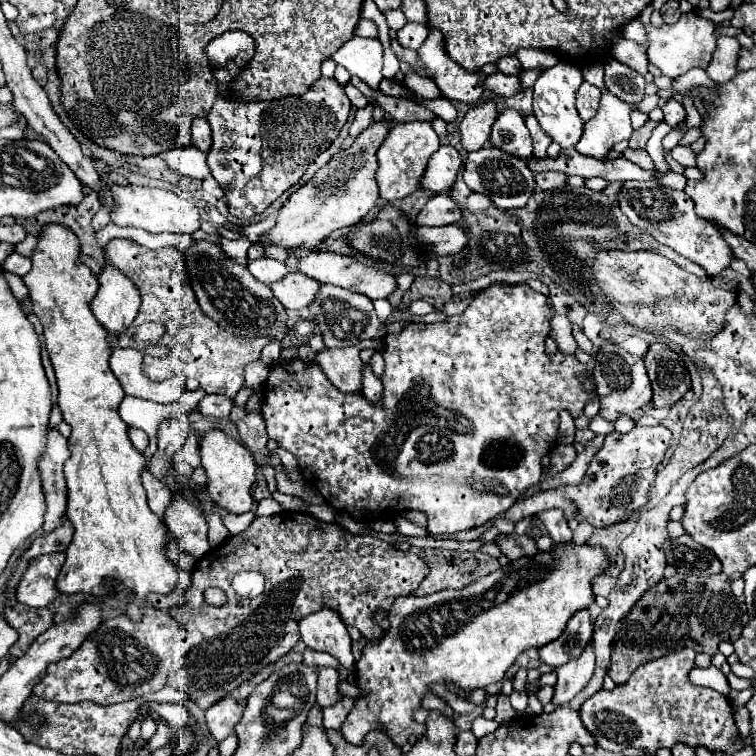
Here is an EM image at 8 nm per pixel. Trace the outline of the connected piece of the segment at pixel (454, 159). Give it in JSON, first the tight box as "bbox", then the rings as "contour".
{"bbox":[421,145,461,195],"contour":[[[441,145],[429,159],[427,171],[421,179],[421,189],[433,195],[449,191],[457,179],[457,171],[461,167],[461,157],[455,147]]]}

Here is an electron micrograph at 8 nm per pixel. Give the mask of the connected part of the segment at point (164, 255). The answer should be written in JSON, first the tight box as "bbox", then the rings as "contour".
{"bbox":[105,239,273,397],"contour":[[[111,239],[105,245],[105,257],[107,263],[119,269],[121,273],[125,273],[125,277],[129,277],[141,293],[141,307],[133,323],[133,329],[131,333],[123,333],[115,345],[143,351],[147,343],[133,339],[135,329],[149,321],[161,323],[165,325],[165,333],[159,339],[159,343],[171,347],[171,357],[167,359],[143,357],[143,373],[151,381],[165,381],[177,375],[185,375],[197,379],[207,393],[235,397],[243,387],[245,365],[257,361],[261,357],[261,349],[269,341],[273,341],[273,337],[235,337],[233,333],[227,333],[215,321],[211,321],[195,301],[195,293],[189,283],[183,253],[177,251],[175,247],[163,247],[151,251],[129,239]]]}

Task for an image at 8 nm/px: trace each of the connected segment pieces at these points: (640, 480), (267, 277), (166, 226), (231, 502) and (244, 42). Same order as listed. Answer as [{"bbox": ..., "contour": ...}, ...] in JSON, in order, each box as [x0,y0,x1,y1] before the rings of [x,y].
[{"bbox":[497,425,671,527],"contour":[[[663,425],[633,427],[625,435],[613,431],[605,437],[603,447],[591,459],[589,469],[577,487],[561,487],[555,491],[535,493],[529,499],[519,499],[511,509],[507,509],[507,513],[501,513],[497,519],[519,523],[525,517],[533,517],[547,509],[563,509],[567,519],[577,519],[579,523],[585,521],[593,527],[609,527],[647,503],[647,493],[655,479],[655,469],[669,447],[669,439],[671,431]]]},{"bbox":[249,257,289,285],"contour":[[[259,257],[259,259],[255,259],[255,261],[249,263],[249,273],[251,273],[255,279],[259,279],[261,283],[271,285],[271,283],[275,283],[275,281],[281,281],[281,279],[289,273],[289,269],[287,269],[287,265],[275,261],[275,259]]]},{"bbox":[111,185,199,233],"contour":[[[111,185],[115,207],[111,221],[123,227],[139,227],[149,233],[195,233],[199,229],[199,209],[193,201],[187,201],[165,189],[149,189],[139,185]]]},{"bbox":[199,429,257,513],"contour":[[[209,429],[201,441],[199,441],[199,455],[201,455],[201,465],[209,475],[209,497],[225,511],[231,513],[247,513],[253,509],[253,497],[251,497],[251,485],[255,483],[257,475],[257,465],[253,461],[253,455],[249,449],[227,435],[221,429]]]},{"bbox":[207,31,255,87],"contour":[[[227,31],[207,45],[211,73],[221,87],[227,87],[255,55],[255,39],[243,31]]]}]

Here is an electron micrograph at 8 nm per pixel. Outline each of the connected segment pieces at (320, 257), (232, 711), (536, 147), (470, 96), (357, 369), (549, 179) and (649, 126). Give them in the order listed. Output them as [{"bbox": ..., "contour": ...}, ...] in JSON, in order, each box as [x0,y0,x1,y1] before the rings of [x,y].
[{"bbox":[297,251,397,301],"contour":[[[311,251],[303,259],[299,259],[297,267],[299,267],[301,273],[305,273],[307,277],[317,279],[319,283],[327,281],[331,285],[339,285],[343,289],[349,289],[349,291],[355,291],[355,293],[363,293],[365,297],[371,297],[371,301],[387,299],[395,291],[395,287],[397,287],[395,285],[395,275],[385,273],[385,271],[381,271],[377,267],[363,265],[357,259],[353,259],[353,257],[331,253],[331,251]]]},{"bbox":[205,697,243,743],"contour":[[[225,697],[205,711],[207,729],[211,731],[217,743],[221,743],[227,735],[233,733],[241,715],[243,715],[243,705],[237,703],[233,697]]]},{"bbox":[525,115,551,159],"contour":[[[529,115],[525,119],[525,123],[527,123],[527,129],[529,129],[531,137],[533,137],[533,155],[535,155],[535,159],[547,157],[547,147],[551,145],[551,139],[541,131],[541,127],[539,127],[539,123],[537,123],[537,119],[533,115]]]},{"bbox":[417,29,485,103],"contour":[[[439,29],[429,31],[427,41],[421,45],[417,53],[419,59],[425,63],[429,75],[433,75],[433,81],[441,89],[441,95],[463,103],[475,103],[481,97],[483,93],[481,81],[485,79],[485,75],[469,72],[455,65],[455,61],[447,57],[443,45],[443,33],[439,33]]]},{"bbox":[315,340,376,393],"contour":[[[363,340],[353,347],[325,349],[317,353],[315,363],[321,365],[327,379],[343,393],[361,393],[363,389],[363,361],[359,357],[362,349],[376,350],[374,340]]]},{"bbox":[535,171,567,189],"contour":[[[547,171],[547,173],[537,173],[535,181],[537,181],[539,189],[557,189],[567,183],[567,177],[563,177],[563,173]]]},{"bbox":[629,121,657,149],"contour":[[[647,121],[641,129],[633,131],[633,135],[631,135],[631,139],[629,139],[629,147],[631,147],[631,149],[645,149],[645,143],[647,143],[647,139],[651,137],[651,131],[653,131],[655,127],[657,127],[657,123]]]}]

